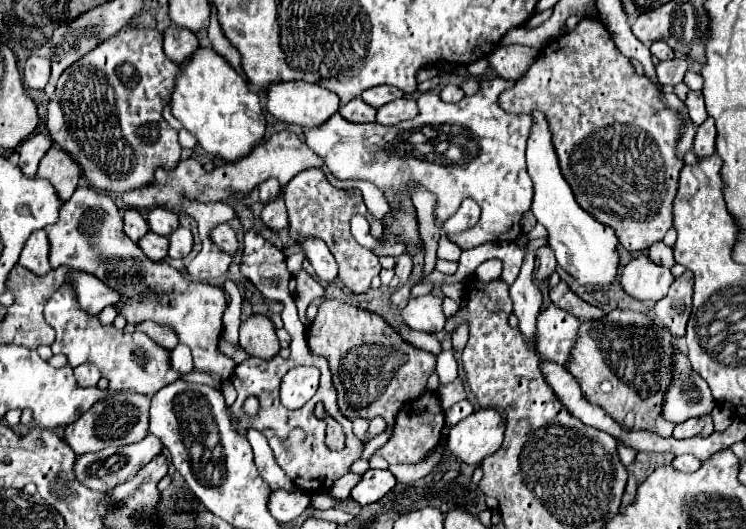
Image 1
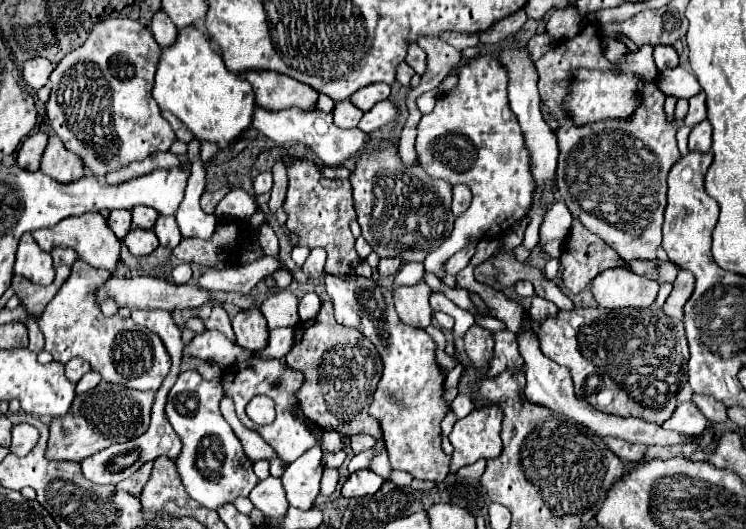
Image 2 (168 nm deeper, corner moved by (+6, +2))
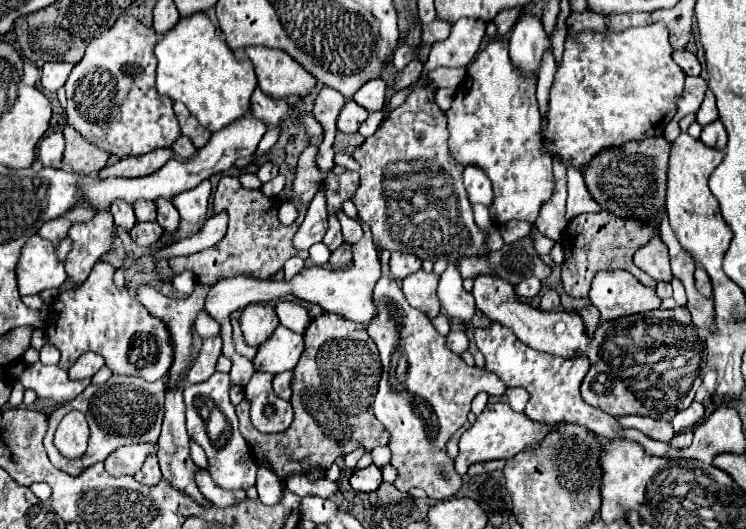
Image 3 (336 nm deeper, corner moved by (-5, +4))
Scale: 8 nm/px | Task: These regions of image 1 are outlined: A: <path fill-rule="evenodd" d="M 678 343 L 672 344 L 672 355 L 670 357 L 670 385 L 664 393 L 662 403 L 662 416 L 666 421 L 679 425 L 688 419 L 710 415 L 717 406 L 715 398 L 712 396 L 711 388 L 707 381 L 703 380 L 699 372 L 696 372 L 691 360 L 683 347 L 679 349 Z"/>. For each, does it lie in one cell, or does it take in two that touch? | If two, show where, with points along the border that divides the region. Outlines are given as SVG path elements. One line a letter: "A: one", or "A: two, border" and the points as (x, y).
A: one

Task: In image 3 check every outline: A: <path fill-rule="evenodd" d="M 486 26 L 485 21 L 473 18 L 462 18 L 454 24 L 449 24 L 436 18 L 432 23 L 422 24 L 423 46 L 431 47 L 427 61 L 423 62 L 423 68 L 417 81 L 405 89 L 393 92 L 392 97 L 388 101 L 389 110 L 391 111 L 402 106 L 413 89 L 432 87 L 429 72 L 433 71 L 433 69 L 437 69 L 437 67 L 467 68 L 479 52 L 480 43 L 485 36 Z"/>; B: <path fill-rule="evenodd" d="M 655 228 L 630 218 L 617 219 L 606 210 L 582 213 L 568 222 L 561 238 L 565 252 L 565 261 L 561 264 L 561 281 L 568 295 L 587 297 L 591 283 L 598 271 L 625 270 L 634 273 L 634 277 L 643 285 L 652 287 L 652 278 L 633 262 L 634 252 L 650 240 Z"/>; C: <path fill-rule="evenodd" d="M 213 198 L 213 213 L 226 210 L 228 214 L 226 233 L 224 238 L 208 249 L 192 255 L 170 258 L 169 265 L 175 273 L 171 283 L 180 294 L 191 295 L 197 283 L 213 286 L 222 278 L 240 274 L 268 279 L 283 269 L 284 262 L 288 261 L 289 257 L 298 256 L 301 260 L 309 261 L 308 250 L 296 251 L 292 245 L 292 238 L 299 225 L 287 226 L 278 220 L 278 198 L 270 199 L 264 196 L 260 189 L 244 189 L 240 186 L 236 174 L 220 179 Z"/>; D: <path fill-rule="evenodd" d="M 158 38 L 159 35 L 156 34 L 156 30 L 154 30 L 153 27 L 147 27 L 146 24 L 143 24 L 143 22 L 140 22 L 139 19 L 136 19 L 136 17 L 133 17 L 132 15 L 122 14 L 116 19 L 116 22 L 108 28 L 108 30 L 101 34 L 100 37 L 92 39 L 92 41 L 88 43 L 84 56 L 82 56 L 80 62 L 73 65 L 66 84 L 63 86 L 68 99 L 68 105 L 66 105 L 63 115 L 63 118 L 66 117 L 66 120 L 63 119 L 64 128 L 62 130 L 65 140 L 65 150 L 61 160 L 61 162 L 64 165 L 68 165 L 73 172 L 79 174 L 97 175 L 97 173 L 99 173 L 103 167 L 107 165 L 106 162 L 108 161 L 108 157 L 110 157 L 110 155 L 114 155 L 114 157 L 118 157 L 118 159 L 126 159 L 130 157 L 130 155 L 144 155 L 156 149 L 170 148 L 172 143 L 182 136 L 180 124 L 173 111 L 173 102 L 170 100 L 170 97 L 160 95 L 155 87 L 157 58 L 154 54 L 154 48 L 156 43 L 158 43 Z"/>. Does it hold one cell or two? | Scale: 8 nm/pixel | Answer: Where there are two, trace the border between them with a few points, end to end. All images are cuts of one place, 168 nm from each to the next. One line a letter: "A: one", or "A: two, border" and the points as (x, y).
A: two, border (451, 24), (449, 35), (444, 40), (436, 41), (430, 46)
B: one
C: two, border (175, 274), (189, 269), (197, 282)
D: two, border (64, 123), (69, 124), (91, 144), (110, 154)

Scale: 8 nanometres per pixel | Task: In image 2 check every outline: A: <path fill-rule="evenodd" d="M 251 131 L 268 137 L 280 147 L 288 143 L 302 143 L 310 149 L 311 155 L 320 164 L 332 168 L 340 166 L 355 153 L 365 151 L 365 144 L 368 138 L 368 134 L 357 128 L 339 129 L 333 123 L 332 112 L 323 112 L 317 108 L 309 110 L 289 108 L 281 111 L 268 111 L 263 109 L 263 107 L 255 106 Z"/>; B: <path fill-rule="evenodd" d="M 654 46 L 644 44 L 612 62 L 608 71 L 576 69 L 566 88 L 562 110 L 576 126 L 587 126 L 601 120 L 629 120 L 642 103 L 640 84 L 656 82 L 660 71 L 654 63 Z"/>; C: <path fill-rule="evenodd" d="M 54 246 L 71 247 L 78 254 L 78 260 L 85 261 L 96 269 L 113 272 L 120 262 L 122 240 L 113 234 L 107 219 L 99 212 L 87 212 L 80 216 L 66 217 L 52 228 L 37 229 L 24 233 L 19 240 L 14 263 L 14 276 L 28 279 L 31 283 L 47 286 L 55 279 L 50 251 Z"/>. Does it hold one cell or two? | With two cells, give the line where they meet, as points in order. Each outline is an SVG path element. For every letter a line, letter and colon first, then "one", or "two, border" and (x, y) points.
A: one
B: one
C: two, border (31, 232), (32, 237), (49, 252)

